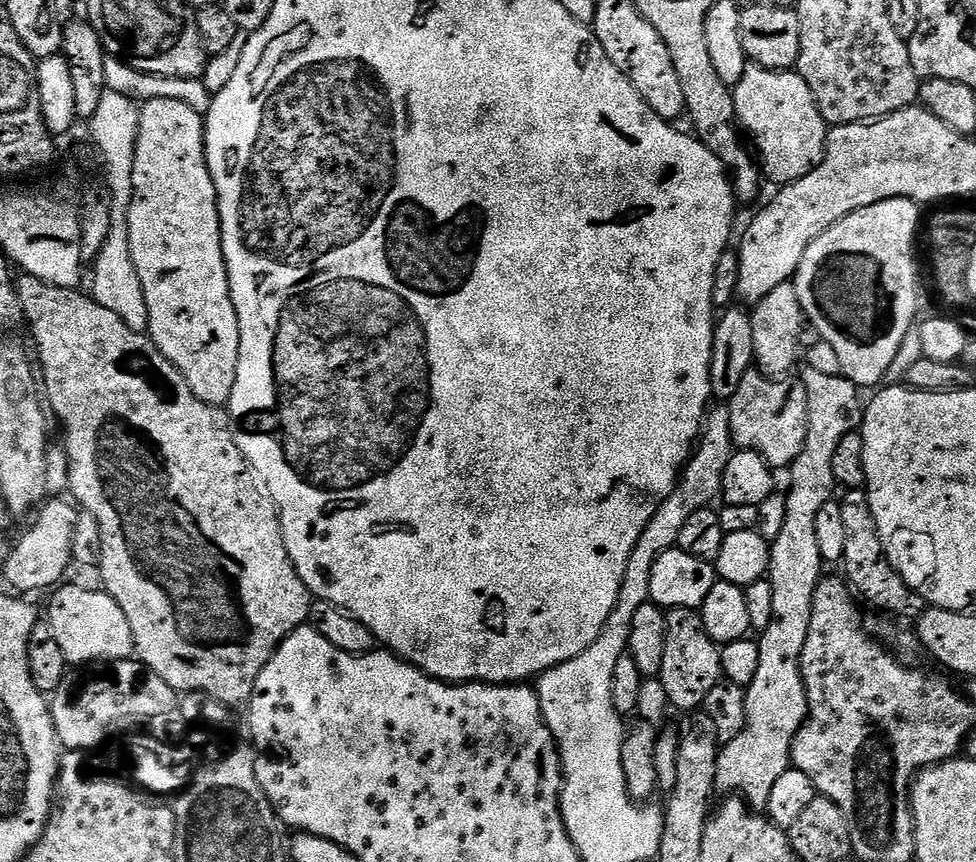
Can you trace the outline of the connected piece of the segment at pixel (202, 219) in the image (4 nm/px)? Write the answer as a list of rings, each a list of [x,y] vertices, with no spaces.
[[[158,98],[142,104],[128,233],[134,270],[138,270],[138,282],[142,282],[142,294],[146,298],[147,335],[156,349],[184,375],[190,390],[203,404],[224,406],[236,381],[240,331],[222,250],[220,208],[208,173],[208,159],[204,157],[204,122],[205,117],[184,102]]]

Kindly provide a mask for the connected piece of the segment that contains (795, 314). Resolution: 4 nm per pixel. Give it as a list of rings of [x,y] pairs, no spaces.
[[[789,282],[782,286],[774,286],[762,302],[758,302],[750,312],[754,344],[752,358],[755,367],[763,376],[771,380],[784,380],[792,371],[795,373],[796,359],[801,359],[802,349],[799,344],[799,334],[805,326],[804,311],[798,302],[795,283]]]

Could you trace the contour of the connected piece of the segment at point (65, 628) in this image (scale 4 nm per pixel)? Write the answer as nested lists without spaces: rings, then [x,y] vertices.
[[[65,583],[57,587],[51,593],[52,601],[48,604],[48,616],[46,622],[52,627],[54,638],[58,646],[62,646],[62,654],[67,658],[69,665],[88,664],[91,660],[126,660],[133,655],[132,635],[130,634],[130,622],[126,622],[126,614],[122,614],[122,606],[114,602],[107,592],[92,588],[79,588],[76,584]]]

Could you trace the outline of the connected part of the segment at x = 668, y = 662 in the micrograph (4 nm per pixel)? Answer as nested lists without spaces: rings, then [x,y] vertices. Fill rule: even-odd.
[[[674,608],[666,615],[666,654],[662,657],[662,670],[658,679],[666,686],[666,698],[673,709],[681,708],[681,713],[695,712],[706,702],[706,694],[722,682],[721,645],[715,644],[706,634],[699,611],[694,608]]]

